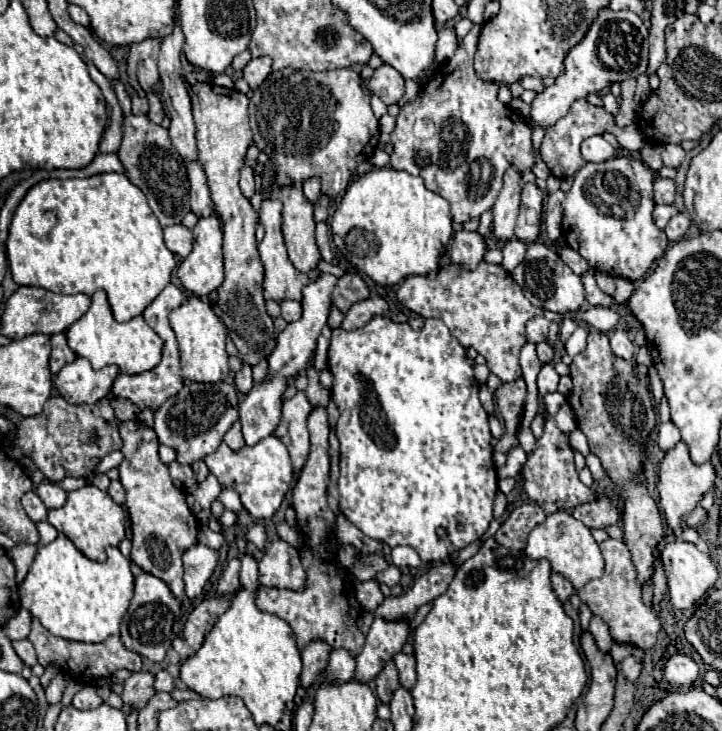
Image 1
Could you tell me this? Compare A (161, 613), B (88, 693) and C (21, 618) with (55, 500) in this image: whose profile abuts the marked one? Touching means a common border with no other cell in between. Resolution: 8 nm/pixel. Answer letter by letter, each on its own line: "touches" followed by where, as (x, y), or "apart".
A: apart
B: apart
C: apart

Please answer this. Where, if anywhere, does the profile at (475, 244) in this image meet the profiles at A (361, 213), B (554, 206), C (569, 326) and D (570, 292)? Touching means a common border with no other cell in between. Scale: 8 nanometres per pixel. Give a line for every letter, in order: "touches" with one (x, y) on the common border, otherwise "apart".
A: touches (450, 242)
B: apart
C: apart
D: apart

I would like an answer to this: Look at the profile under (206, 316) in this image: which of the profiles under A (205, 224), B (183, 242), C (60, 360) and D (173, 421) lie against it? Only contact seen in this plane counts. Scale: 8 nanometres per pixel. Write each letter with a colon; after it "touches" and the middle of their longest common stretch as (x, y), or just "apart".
A: touches (197, 296)
B: apart
C: apart
D: touches (204, 382)

